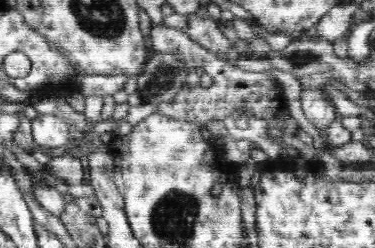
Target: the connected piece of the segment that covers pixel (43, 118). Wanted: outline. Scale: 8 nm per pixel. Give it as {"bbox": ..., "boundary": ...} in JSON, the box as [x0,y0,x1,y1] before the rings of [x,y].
{"bbox":[31,115,69,147],"boundary":[[[38,115],[31,120],[31,131],[37,147],[69,147],[69,126],[62,115]]]}

